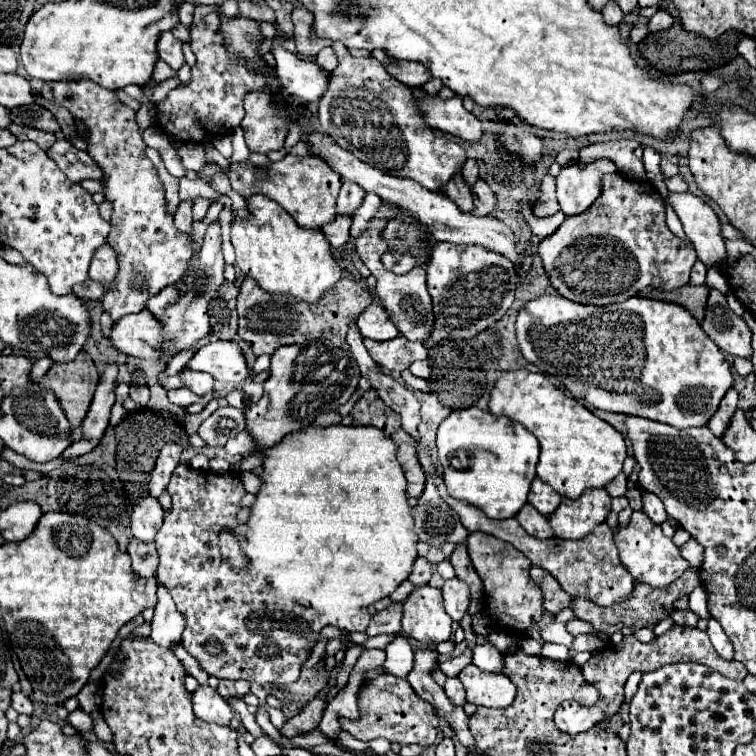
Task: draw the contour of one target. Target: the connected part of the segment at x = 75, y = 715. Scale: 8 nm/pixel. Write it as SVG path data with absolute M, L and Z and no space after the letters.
M74 710L74 712L68 716L68 722L70 722L78 732L88 732L88 730L94 728L90 714L86 714L86 712L82 712L82 710Z

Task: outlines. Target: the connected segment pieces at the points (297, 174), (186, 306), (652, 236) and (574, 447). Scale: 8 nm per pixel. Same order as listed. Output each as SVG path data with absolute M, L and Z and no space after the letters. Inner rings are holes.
M288 154L280 162L272 162L266 168L258 168L252 162L240 162L230 166L228 178L232 182L232 190L238 192L244 198L250 198L254 194L264 194L270 200L278 202L302 228L322 228L322 224L328 224L336 216L336 198L342 186L342 178L328 168L328 164L322 164L318 156L292 156ZM248 172L254 172L258 180L246 178Z
M214 222L208 226L204 234L204 246L202 250L190 260L190 266L182 280L174 286L166 286L160 294L152 296L146 304L146 308L160 320L164 326L164 332L174 336L174 342L166 346L164 356L160 362L170 362L174 354L178 354L184 348L194 346L202 336L210 332L210 322L208 322L208 304L214 298L216 290L224 282L224 258L222 258L222 234L220 234L220 224Z
M606 174L602 178L604 190L600 198L590 206L584 214L570 216L564 220L564 224L548 238L544 238L538 246L540 258L544 262L546 274L552 282L552 286L562 294L564 298L578 302L578 304L612 304L612 302L624 302L632 296L636 296L642 288L664 288L674 290L690 280L691 269L698 259L694 248L682 240L676 238L668 226L666 226L666 206L658 190L650 182L636 182L622 174Z
M524 368L504 372L490 392L488 410L494 416L520 422L538 438L538 478L564 498L578 498L588 488L604 488L622 472L628 456L624 436L578 400L566 396L540 372L528 372Z

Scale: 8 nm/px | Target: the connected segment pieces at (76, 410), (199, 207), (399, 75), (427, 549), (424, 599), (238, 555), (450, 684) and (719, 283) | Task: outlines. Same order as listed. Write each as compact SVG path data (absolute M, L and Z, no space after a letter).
M90 358L70 364L52 364L50 370L42 376L40 386L50 388L52 394L60 400L72 428L80 426L90 408L96 384L100 374Z
M196 198L196 200L194 200L194 206L192 206L194 222L200 222L200 220L206 216L208 206L210 206L210 200L206 200L206 198Z
M394 60L390 64L386 64L386 72L390 76L394 76L398 82L410 86L410 88L416 88L416 86L422 86L424 82L430 80L430 74L428 74L428 68L418 64L418 62L406 62L406 60Z
M420 544L420 552L418 554L424 556L432 564L438 564L438 562L442 562L446 558L442 548L434 548L434 546L428 546L428 544Z
M420 586L408 594L404 602L402 630L406 636L424 644L438 644L452 638L452 620L442 606L438 588Z
M224 530L224 532L220 534L220 548L222 548L222 554L224 554L226 562L232 564L232 568L236 568L236 570L248 568L248 560L246 560L246 556L242 554L242 548L240 548L238 540L236 540L228 530Z
M448 678L448 680L446 680L446 684L444 684L444 690L446 690L446 696L448 696L454 704L462 706L462 704L466 702L464 688L462 688L462 682L460 682L458 678Z
M710 268L710 270L708 270L706 286L708 286L708 288L716 288L716 290L718 290L718 292L722 292L724 296L728 296L728 294L730 294L728 280L726 280L726 276L724 276L718 268Z

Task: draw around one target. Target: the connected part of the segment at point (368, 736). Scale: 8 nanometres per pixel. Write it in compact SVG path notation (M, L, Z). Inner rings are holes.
M380 674L372 680L364 680L358 690L358 720L350 720L340 716L340 726L348 734L358 740L372 740L372 738L386 738L388 742L398 742L400 746L418 744L422 748L430 748L438 734L438 716L434 708L422 700L404 678L392 674Z

